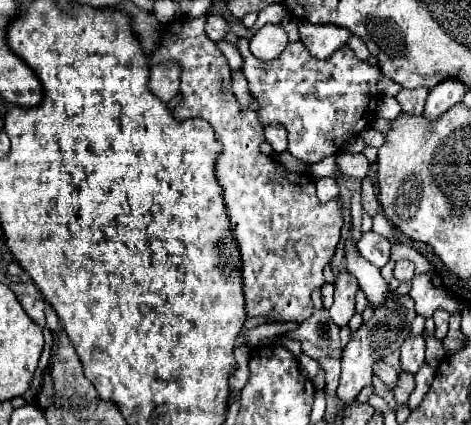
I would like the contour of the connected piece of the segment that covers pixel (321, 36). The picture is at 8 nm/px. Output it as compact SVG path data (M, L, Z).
M306 20L298 22L298 32L300 32L302 44L318 60L326 60L332 52L342 48L348 42L348 38L352 36L350 30L344 30L340 26L330 26L330 24L318 26L318 24L312 24Z

